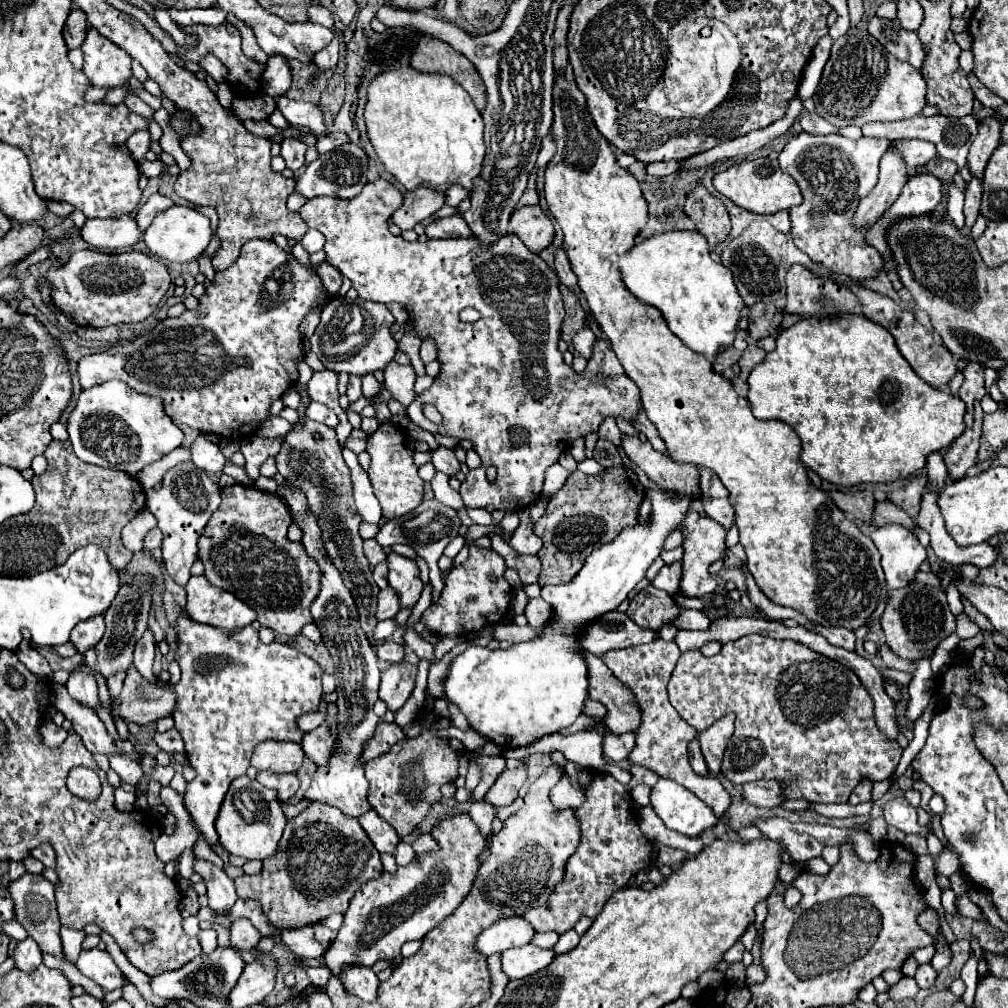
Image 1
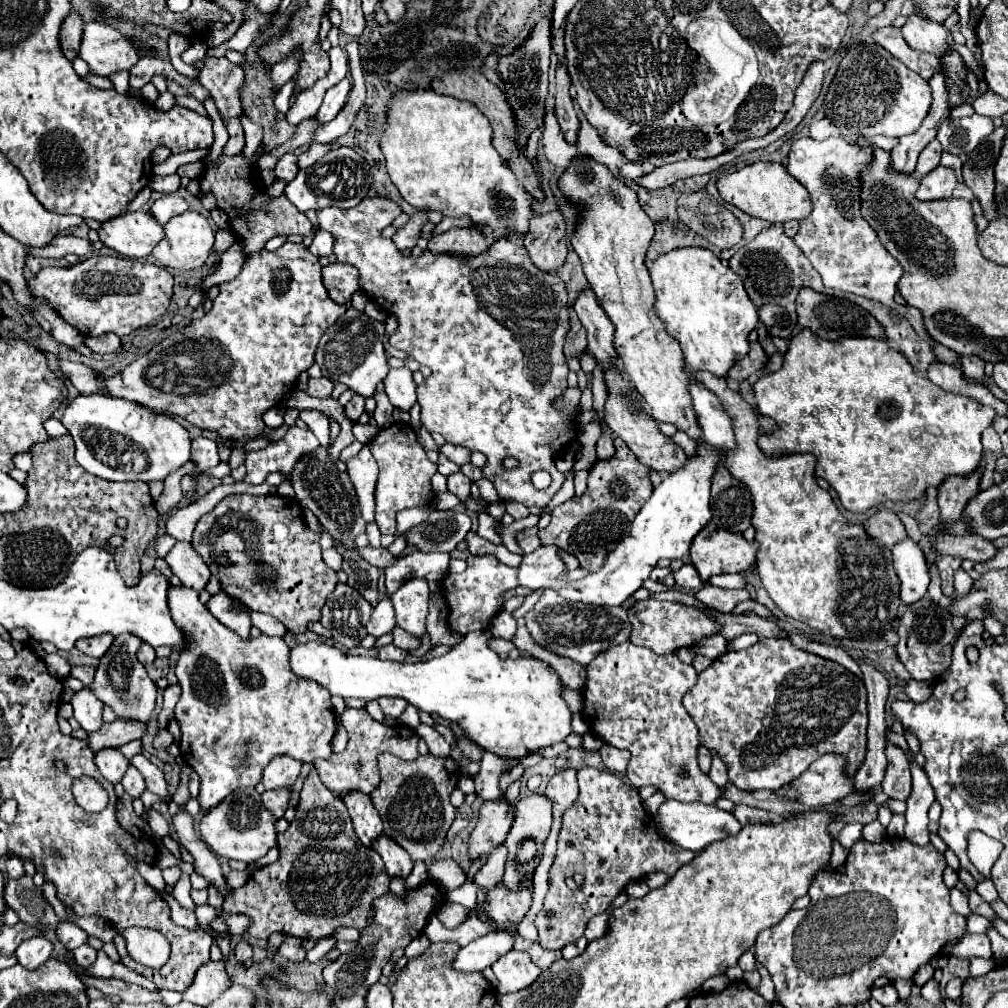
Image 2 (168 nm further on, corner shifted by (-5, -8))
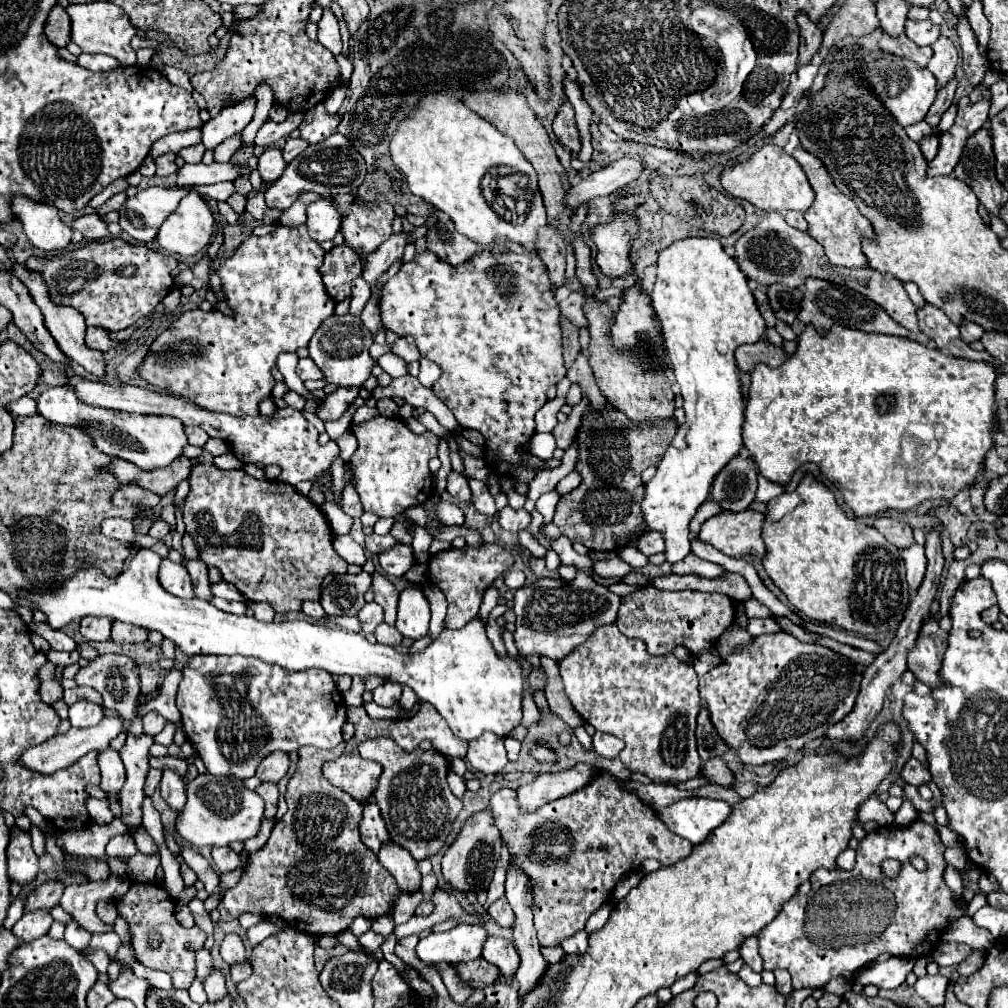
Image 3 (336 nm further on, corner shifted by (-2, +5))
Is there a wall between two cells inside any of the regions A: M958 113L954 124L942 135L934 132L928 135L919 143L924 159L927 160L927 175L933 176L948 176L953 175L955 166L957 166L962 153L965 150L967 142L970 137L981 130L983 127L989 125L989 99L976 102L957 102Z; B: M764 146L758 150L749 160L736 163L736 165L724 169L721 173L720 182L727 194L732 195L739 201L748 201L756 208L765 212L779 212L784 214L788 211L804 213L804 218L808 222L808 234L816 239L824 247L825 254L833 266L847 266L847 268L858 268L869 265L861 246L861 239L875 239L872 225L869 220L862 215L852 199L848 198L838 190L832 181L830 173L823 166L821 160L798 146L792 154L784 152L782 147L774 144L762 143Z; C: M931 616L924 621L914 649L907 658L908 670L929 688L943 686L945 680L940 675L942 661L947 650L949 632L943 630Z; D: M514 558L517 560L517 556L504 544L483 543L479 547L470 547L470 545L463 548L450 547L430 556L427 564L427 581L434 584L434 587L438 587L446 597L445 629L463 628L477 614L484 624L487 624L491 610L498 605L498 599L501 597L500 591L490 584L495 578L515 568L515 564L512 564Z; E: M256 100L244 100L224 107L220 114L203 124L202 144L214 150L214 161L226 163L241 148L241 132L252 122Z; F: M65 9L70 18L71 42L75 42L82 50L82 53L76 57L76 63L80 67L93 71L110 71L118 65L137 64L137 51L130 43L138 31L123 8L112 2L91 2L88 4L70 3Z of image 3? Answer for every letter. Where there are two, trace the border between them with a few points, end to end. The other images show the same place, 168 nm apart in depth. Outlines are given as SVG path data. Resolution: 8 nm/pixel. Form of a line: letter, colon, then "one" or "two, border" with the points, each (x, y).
A: two, border (939, 135), (937, 153), (927, 162)
B: two, border (791, 154), (803, 169), (814, 192), (813, 200), (804, 213)
C: one
D: two, border (490, 586), (483, 593), (477, 610), (479, 613)
E: two, border (240, 133), (238, 132), (228, 137), (213, 149)
F: two, border (82, 52), (104, 53), (112, 56), (119, 64)

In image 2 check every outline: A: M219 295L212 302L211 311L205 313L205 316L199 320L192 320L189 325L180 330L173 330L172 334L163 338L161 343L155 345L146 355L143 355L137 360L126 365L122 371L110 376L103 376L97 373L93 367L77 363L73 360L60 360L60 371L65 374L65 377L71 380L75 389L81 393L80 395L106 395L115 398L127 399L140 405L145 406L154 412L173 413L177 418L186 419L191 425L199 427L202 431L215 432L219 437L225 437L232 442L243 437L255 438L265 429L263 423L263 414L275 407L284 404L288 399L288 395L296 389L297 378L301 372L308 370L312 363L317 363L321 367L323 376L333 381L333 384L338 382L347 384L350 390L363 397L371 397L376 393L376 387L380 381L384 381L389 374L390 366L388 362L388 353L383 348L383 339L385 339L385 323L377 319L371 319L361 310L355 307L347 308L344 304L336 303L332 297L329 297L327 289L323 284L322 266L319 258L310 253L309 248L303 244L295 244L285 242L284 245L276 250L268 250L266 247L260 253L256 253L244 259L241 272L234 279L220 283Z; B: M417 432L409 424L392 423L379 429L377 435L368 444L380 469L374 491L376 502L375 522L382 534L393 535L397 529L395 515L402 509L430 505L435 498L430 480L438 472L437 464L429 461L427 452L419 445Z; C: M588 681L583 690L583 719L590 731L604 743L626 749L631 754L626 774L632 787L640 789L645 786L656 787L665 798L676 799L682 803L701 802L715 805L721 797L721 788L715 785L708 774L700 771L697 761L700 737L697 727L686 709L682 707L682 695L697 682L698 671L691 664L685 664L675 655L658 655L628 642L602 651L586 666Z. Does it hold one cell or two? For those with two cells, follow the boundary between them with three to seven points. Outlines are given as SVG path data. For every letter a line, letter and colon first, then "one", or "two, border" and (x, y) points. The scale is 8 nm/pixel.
A: two, border (347, 309), (320, 336), (313, 355), (314, 361)
B: one
C: one

